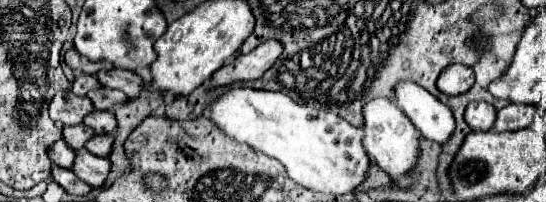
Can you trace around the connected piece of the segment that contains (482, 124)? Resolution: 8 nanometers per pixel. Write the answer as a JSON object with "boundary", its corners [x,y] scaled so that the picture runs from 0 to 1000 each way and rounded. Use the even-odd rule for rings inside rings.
{"boundary":[[[864,505],[853,535],[853,604],[864,644],[901,644],[908,594],[908,545],[894,505]]]}

